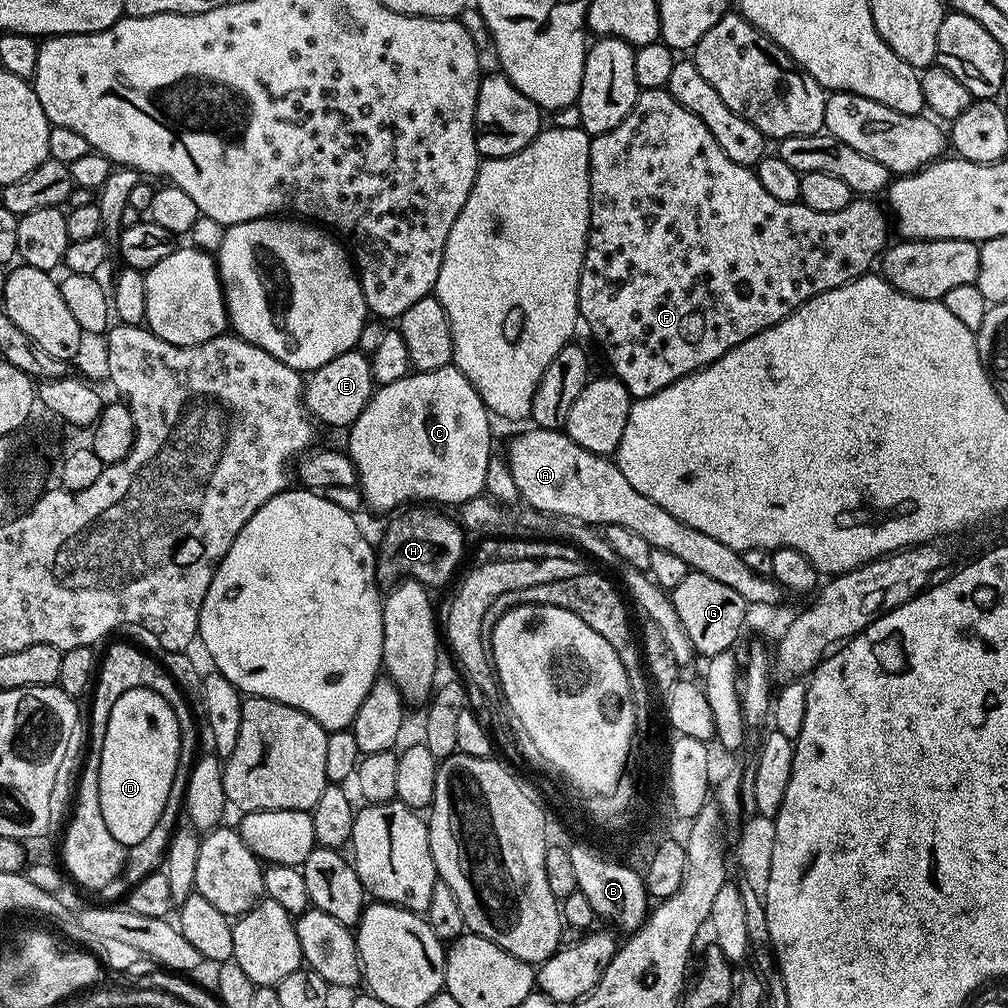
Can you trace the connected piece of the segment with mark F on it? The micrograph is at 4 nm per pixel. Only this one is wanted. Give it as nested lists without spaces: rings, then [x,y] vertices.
[[[663,88],[643,89],[630,114],[626,114],[626,118],[622,118],[622,122],[618,122],[614,130],[591,137],[588,177],[592,205],[588,219],[588,245],[584,247],[584,261],[578,282],[580,320],[588,323],[593,338],[600,343],[600,348],[612,367],[609,368],[611,375],[617,376],[622,386],[626,386],[633,401],[646,398],[650,394],[658,394],[658,390],[666,390],[666,386],[678,382],[683,376],[710,366],[715,360],[722,358],[722,354],[746,342],[746,338],[754,338],[754,334],[758,334],[763,328],[782,322],[782,318],[789,316],[810,298],[826,290],[834,290],[851,280],[857,280],[871,269],[868,268],[871,264],[873,267],[877,263],[878,257],[890,243],[889,217],[883,207],[880,209],[875,204],[875,199],[854,198],[846,206],[842,206],[842,210],[834,210],[834,214],[821,214],[819,210],[810,210],[810,206],[805,204],[778,202],[778,198],[766,194],[755,171],[726,158],[726,150],[722,150],[718,142],[714,142],[714,134],[706,130],[702,118],[690,114],[686,106],[679,104]]]

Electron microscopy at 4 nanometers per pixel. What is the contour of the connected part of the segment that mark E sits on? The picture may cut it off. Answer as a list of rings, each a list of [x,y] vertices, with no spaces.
[[[346,350],[331,357],[326,366],[315,368],[304,380],[304,407],[307,408],[309,417],[317,421],[320,419],[332,428],[347,430],[356,421],[358,414],[366,410],[373,391],[371,359],[359,350]]]

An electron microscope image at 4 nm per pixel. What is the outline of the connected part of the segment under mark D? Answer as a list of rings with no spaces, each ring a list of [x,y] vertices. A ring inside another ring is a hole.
[[[138,688],[128,690],[114,703],[102,747],[98,786],[103,787],[100,792],[102,818],[106,822],[106,828],[112,828],[112,832],[116,832],[118,843],[131,846],[142,842],[146,833],[155,826],[156,816],[163,812],[164,796],[168,796],[168,784],[172,784],[172,764],[176,764],[178,749],[178,718],[174,718],[174,710],[170,710],[166,698],[149,688]]]

